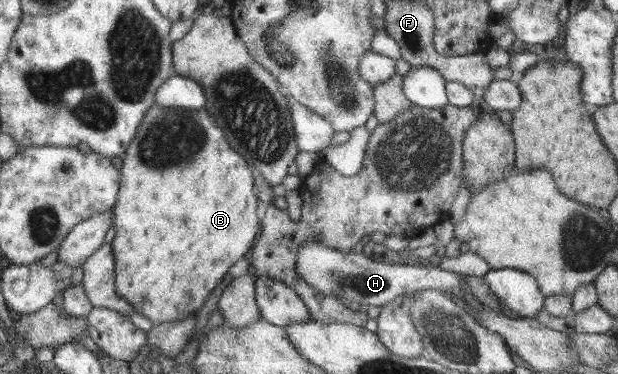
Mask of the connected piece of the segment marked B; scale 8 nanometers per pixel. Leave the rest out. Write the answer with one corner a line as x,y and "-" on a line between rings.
156,103
145,111
132,141
121,155
119,191
111,208
115,235
110,247
113,255
115,291
128,301
134,312
153,321
187,319
204,303
259,233
256,195
252,192
252,169
234,153
220,127
208,113
183,108
160,108

